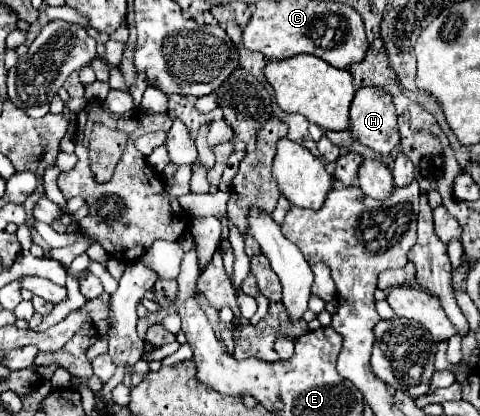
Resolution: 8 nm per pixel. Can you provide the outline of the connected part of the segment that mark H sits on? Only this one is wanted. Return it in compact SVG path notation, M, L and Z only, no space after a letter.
M361 88L357 90L353 102L351 102L351 124L349 124L349 134L353 140L357 140L359 144L371 148L373 152L377 152L379 156L389 156L397 144L399 144L399 130L397 130L397 112L393 108L391 96L385 94L383 90L375 90L375 88Z

